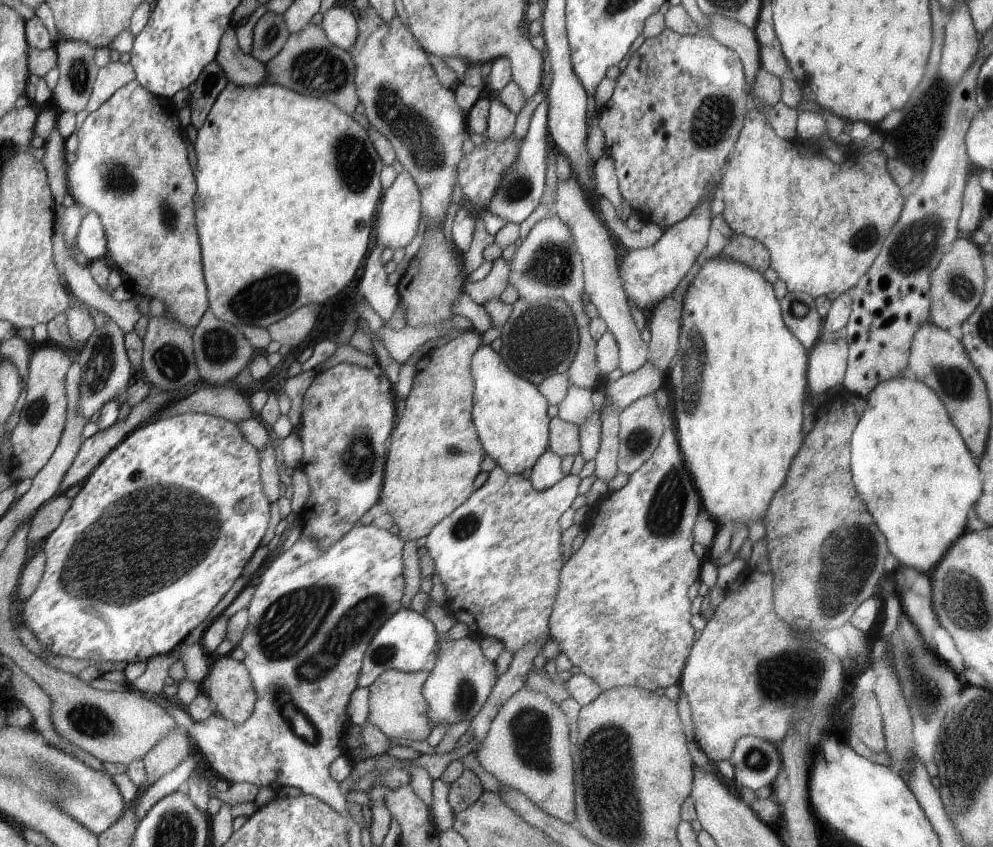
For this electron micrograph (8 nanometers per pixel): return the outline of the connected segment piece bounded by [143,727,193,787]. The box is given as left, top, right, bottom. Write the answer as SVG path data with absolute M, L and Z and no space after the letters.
M176 728L174 733L168 734L143 758L146 767L145 783L151 787L162 776L176 770L180 762L191 753L192 746L190 737L182 728Z

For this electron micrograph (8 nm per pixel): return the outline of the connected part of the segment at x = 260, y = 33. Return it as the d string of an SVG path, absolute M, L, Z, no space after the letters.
M266 11L255 24L251 54L256 60L267 64L284 48L290 36L284 16Z

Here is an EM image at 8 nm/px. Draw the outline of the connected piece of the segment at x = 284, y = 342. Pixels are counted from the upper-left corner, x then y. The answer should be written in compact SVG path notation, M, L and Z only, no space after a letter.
M308 305L294 310L283 321L268 326L271 340L280 342L282 346L291 346L292 348L298 346L314 330L316 317Z

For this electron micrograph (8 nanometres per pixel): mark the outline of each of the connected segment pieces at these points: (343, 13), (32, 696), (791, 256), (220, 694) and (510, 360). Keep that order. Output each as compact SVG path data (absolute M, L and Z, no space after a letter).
M334 5L323 14L320 25L332 44L349 51L356 42L357 24L358 21L350 10Z
M14 665L12 670L14 670L14 690L16 690L18 698L29 707L29 710L34 716L32 726L39 732L42 732L42 734L48 738L48 742L52 742L52 746L60 746L63 750L66 750L68 754L75 755L76 758L80 758L82 762L88 762L88 766L94 766L96 770L107 772L106 764L104 764L103 760L100 760L98 756L94 756L92 752L86 752L86 750L76 748L72 742L68 742L68 740L54 728L54 718L52 718L54 700L52 700L52 696L36 682L36 678L30 676L24 668L20 668L18 665Z
M750 109L747 112L746 124L743 125L743 130L739 134L739 140L736 141L735 148L732 149L720 181L720 197L724 201L722 218L726 220L726 224L735 234L746 234L766 245L766 248L770 251L771 268L777 273L778 281L786 284L788 291L810 294L814 299L832 294L832 292L841 295L851 289L871 268L876 256L882 250L882 244L887 240L892 226L894 226L898 217L903 214L902 202L904 202L904 198L902 198L902 192L900 192L895 179L890 178L891 174L888 174L888 171L887 158L881 149L861 155L850 153L848 158L841 163L832 162L826 156L812 156L812 154L806 152L806 148L799 141L780 138L775 133L775 128L764 118L764 114L760 109Z
M230 654L216 660L204 678L206 694L214 702L215 712L230 722L246 722L255 712L258 692L251 671Z
M518 297L499 338L502 340L499 352L511 370L537 386L548 376L566 372L579 349L579 328L573 310L557 298L533 301Z

